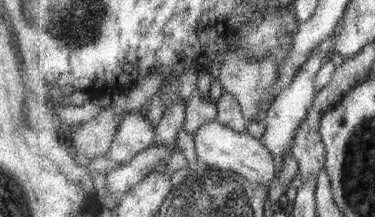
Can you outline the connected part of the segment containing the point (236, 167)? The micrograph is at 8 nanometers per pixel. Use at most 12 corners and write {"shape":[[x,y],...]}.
{"shape":[[215,120],[193,136],[198,159],[253,187],[278,179],[262,139]]}

